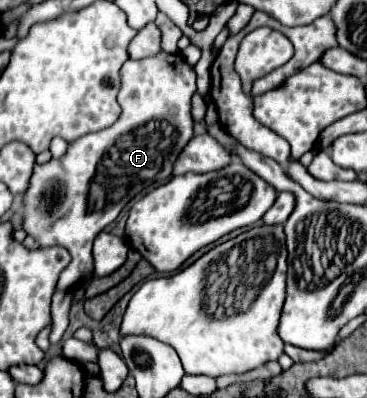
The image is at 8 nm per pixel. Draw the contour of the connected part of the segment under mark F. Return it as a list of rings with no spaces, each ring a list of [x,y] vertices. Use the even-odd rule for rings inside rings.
[[[158,52],[156,56],[142,58],[142,60],[126,60],[120,68],[120,94],[118,104],[122,108],[120,118],[100,132],[92,132],[86,136],[76,138],[68,144],[64,156],[58,160],[50,160],[46,164],[36,164],[34,174],[30,178],[30,186],[24,192],[24,218],[22,228],[28,236],[32,236],[40,248],[48,246],[62,246],[70,252],[72,260],[62,270],[56,292],[72,290],[86,280],[88,274],[94,270],[92,260],[92,242],[94,238],[116,220],[120,210],[154,182],[166,182],[172,174],[172,166],[192,138],[192,114],[190,114],[190,100],[196,92],[196,72],[194,68],[184,62],[180,54],[166,54]]]

